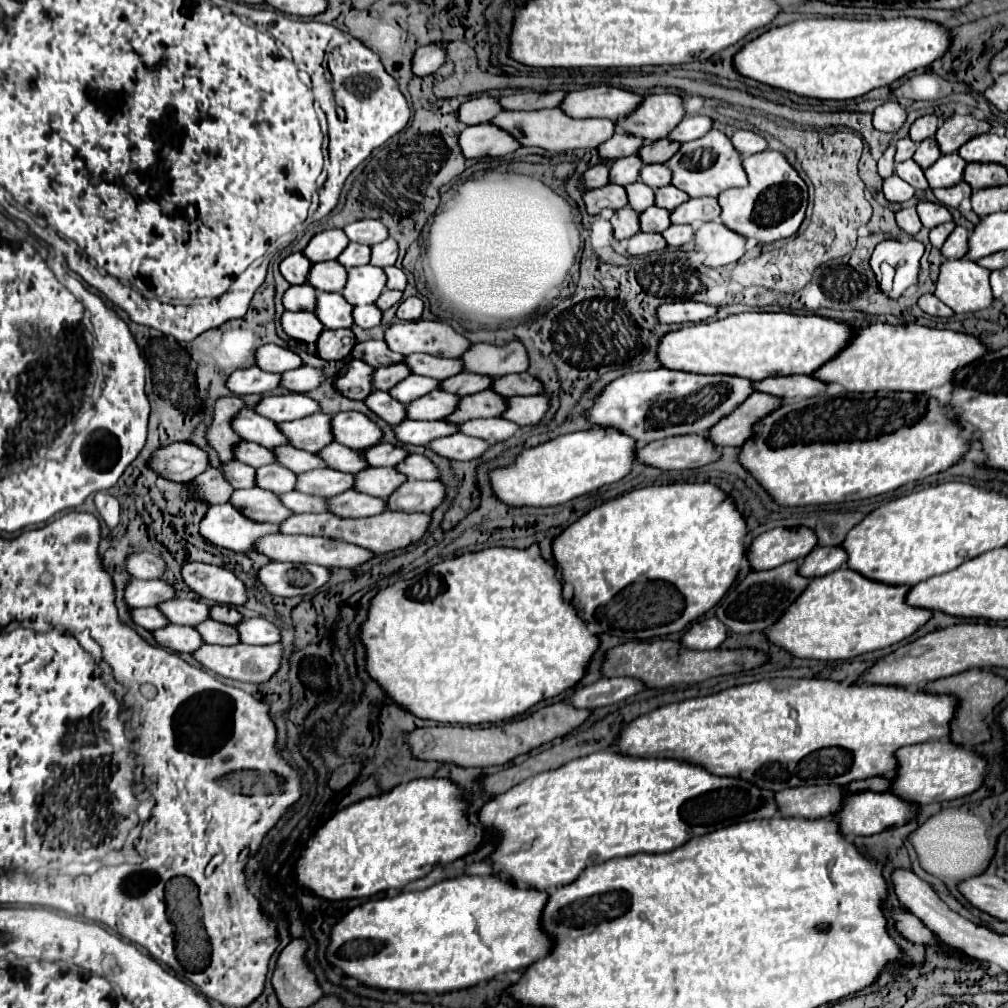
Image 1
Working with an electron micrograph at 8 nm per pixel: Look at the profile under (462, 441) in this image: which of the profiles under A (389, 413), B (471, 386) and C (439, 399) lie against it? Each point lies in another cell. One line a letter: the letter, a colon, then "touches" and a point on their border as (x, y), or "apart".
A: apart
B: apart
C: apart

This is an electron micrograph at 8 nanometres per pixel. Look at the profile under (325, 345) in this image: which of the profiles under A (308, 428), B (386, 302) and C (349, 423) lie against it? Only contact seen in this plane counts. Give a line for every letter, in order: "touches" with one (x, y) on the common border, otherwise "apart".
A: apart
B: apart
C: apart

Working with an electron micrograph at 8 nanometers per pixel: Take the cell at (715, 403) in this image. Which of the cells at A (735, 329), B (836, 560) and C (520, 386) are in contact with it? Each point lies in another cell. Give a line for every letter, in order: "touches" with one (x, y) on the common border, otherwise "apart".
A: touches (708, 373)
B: apart
C: apart

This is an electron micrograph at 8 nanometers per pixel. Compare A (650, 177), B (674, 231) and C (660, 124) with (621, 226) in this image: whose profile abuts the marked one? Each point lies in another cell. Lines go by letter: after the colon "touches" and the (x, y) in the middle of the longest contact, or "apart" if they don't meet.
A: apart
B: apart
C: apart

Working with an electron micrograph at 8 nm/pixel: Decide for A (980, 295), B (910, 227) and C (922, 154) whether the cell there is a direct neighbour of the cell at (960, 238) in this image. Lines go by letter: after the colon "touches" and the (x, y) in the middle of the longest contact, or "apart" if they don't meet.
A: touches (955, 258)
B: apart
C: apart

